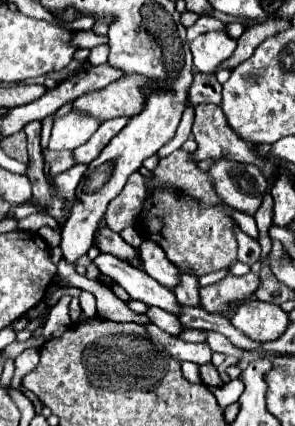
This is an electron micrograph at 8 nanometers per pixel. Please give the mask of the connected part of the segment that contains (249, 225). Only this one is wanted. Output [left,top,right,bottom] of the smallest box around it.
[230,208,258,240]

